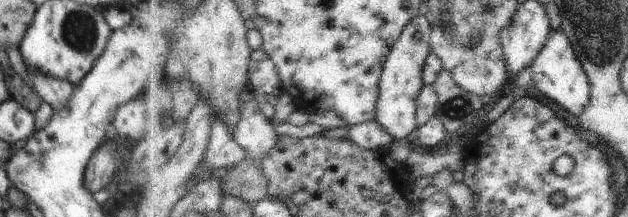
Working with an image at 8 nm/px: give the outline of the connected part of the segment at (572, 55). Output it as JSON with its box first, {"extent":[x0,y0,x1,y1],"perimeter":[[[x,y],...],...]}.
{"extent":[533,28,592,117],"perimeter":[[[563,28],[552,30],[544,49],[535,59],[533,68],[535,71],[534,92],[536,94],[543,95],[544,93],[576,117],[580,117],[587,110],[592,95],[591,79],[584,69],[582,60],[576,55],[572,40]]]}

